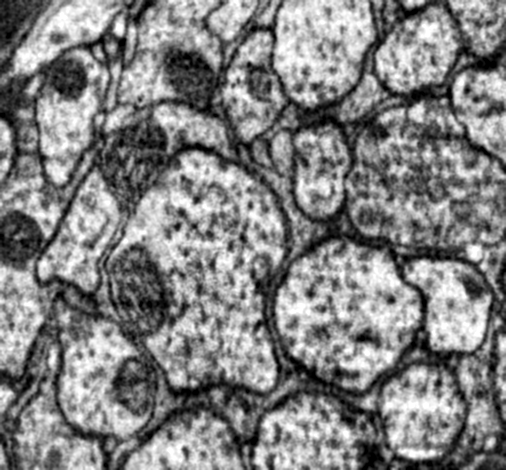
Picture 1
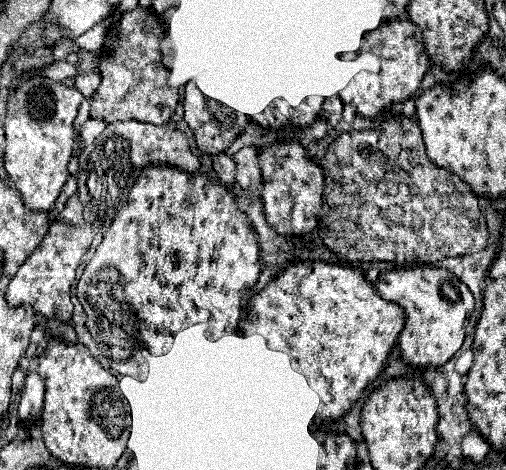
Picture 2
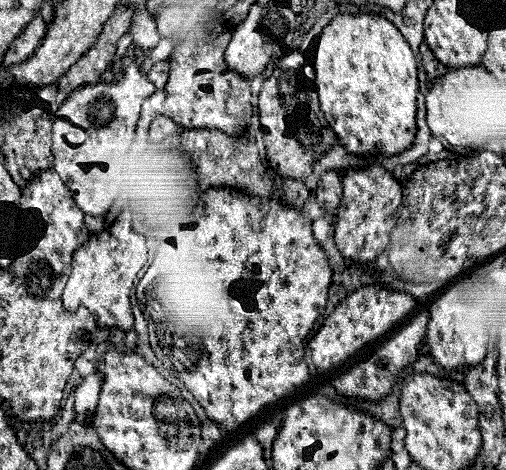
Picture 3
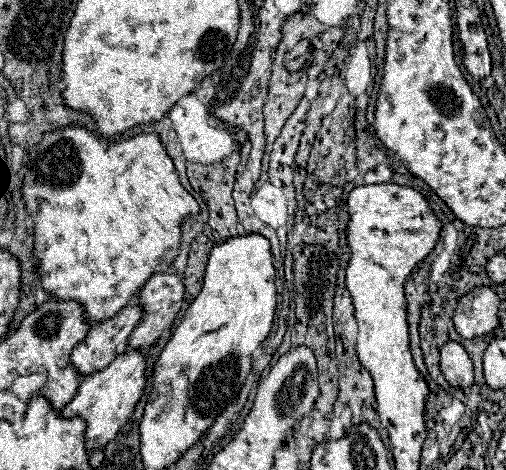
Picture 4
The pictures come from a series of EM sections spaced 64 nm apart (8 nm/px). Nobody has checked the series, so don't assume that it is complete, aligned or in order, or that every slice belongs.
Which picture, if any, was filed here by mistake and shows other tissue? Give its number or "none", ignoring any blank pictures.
4

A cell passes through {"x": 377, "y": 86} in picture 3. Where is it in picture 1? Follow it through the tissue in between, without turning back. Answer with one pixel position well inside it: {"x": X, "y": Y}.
{"x": 325, "y": 25}

